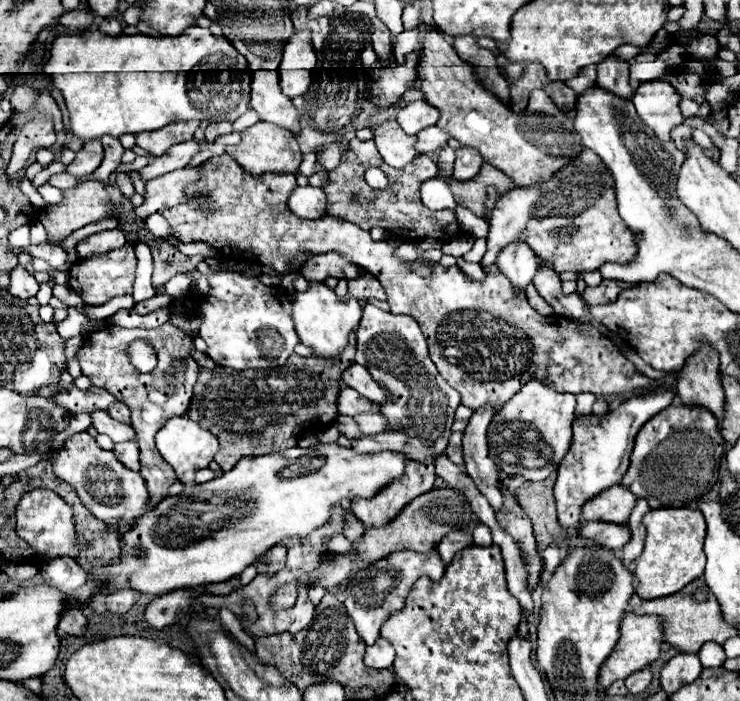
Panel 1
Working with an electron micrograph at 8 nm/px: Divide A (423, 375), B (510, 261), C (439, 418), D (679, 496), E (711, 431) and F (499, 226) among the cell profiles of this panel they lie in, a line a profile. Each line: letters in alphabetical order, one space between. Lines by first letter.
A C
B
D E
F

